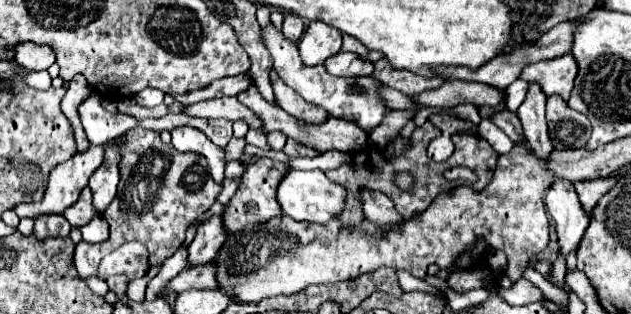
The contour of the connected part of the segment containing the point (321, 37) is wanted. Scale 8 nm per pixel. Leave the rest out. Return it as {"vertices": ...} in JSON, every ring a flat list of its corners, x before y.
{"vertices":[[312,21,308,29,304,31,298,49,300,59,304,65,324,65,324,61,340,51,342,45,342,33,338,29,322,23,322,21]]}

